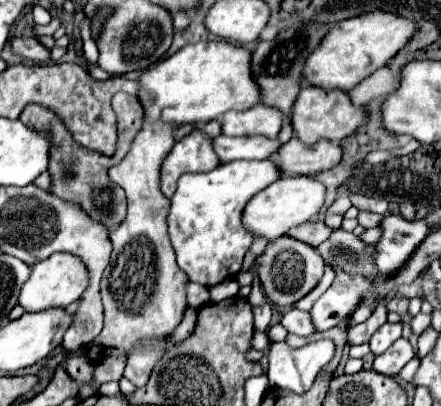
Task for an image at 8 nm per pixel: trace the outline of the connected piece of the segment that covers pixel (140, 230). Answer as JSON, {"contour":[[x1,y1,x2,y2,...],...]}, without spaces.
{"contour":[[223,40,187,44,157,66,146,69,139,80,139,100,145,119,143,130,135,136,129,154,109,170,111,182,125,190,129,208,121,226,111,232,113,252,101,278,105,326,95,338,95,344,103,346,105,352,97,352,93,346,89,346,87,352,73,352,89,356,93,362,101,360,105,354,119,356,129,352,125,376,137,388,149,380,153,366,165,350,141,350,133,346,139,344,141,338,161,338,171,334,187,308,187,276,179,270,173,246,167,238,169,200,159,192,159,168,163,166,163,158,167,158,167,152,173,148,171,130,179,124,209,122,227,110,247,110,259,104,259,88,251,82,251,54,253,50]]}

